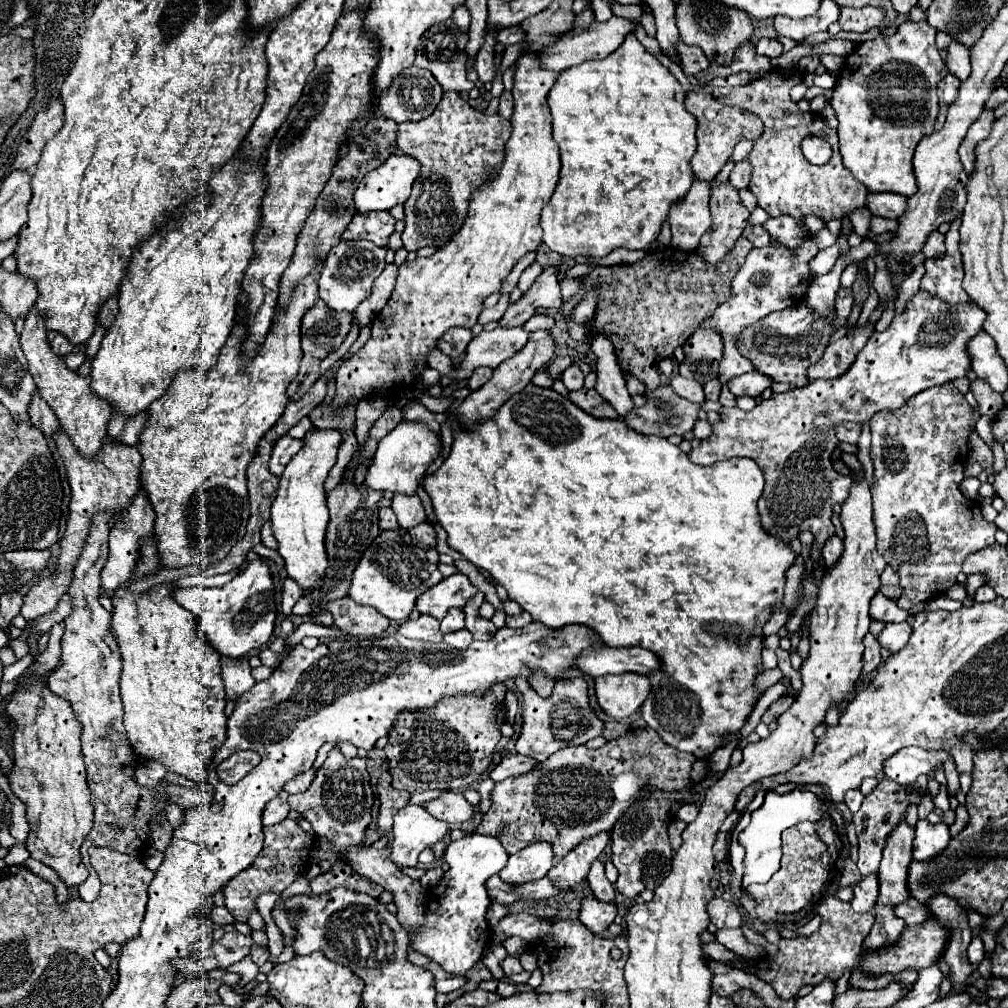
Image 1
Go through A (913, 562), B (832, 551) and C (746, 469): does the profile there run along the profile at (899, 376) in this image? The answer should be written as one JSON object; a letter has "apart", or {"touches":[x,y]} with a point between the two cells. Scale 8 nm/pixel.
{"A":{"touches":[908,398]},"B":{"touches":[827,540]},"C":{"touches":[760,496]}}

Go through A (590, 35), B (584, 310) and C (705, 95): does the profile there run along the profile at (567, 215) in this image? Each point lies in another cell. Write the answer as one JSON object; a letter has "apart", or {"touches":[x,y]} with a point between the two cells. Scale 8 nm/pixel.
{"A":{"touches":[598,59]},"B":"apart","C":{"touches":[695,134]}}

